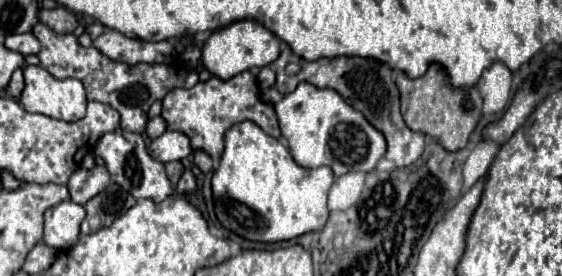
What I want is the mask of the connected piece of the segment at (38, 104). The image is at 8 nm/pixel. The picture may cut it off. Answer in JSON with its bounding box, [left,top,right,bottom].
[20,66,88,122]

